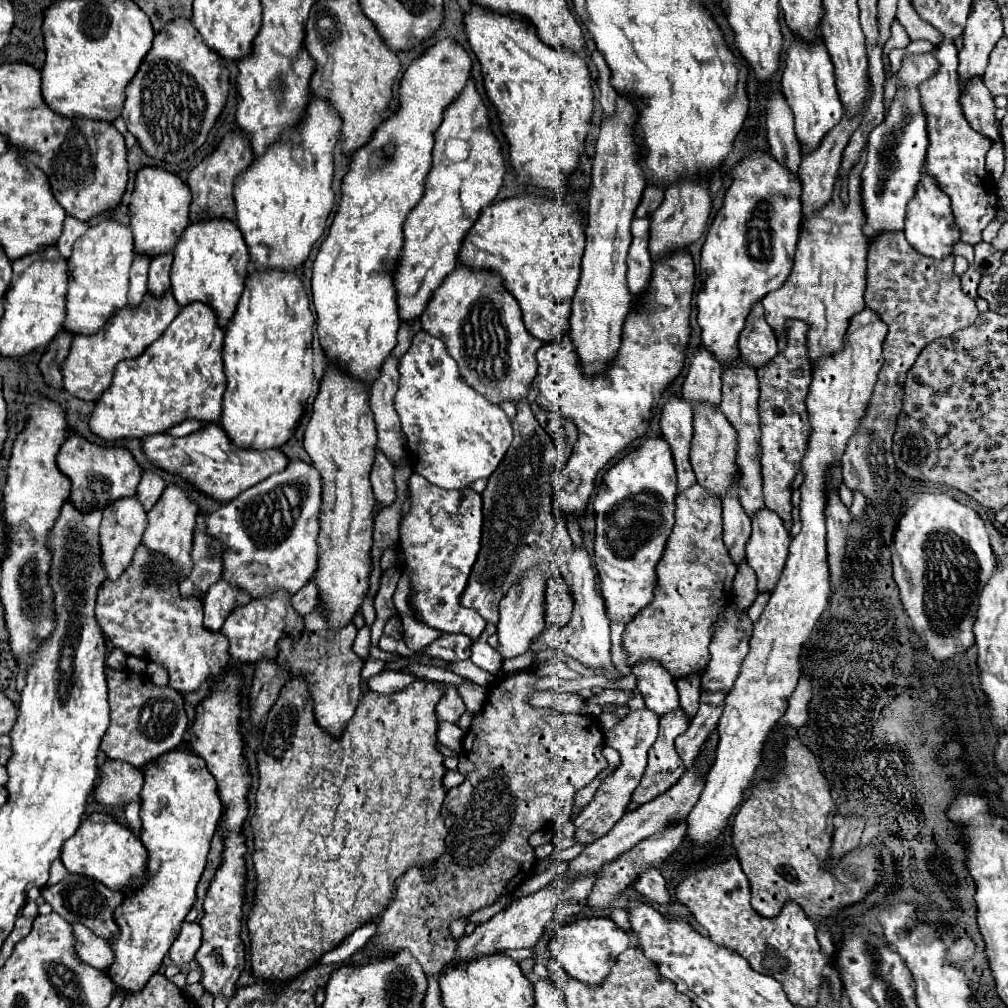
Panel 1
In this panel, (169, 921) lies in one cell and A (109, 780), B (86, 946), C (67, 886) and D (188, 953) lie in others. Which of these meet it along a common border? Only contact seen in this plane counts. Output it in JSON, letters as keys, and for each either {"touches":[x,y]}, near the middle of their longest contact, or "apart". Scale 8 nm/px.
{"A":{"touches":[141,785]},"B":{"touches":[113,956]},"C":{"touches":[114,920]},"D":{"touches":[175,937]}}

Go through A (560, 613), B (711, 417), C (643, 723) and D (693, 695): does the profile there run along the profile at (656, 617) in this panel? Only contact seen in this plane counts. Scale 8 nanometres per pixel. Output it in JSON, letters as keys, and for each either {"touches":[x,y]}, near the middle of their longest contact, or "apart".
{"A":"apart","B":{"touches":[708,493]},"C":"apart","D":{"touches":[687,676]}}

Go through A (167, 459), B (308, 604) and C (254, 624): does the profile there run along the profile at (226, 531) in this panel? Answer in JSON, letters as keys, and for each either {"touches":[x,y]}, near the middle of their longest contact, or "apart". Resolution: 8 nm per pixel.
{"A":{"touches":[256,484]},"B":{"touches":[302,588]},"C":{"touches":[272,597]}}

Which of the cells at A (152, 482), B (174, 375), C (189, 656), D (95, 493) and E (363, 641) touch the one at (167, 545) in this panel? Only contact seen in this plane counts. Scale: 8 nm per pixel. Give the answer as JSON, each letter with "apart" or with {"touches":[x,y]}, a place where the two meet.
{"A":{"touches":[157,500]},"B":"apart","C":{"touches":[151,553]},"D":"apart","E":"apart"}

